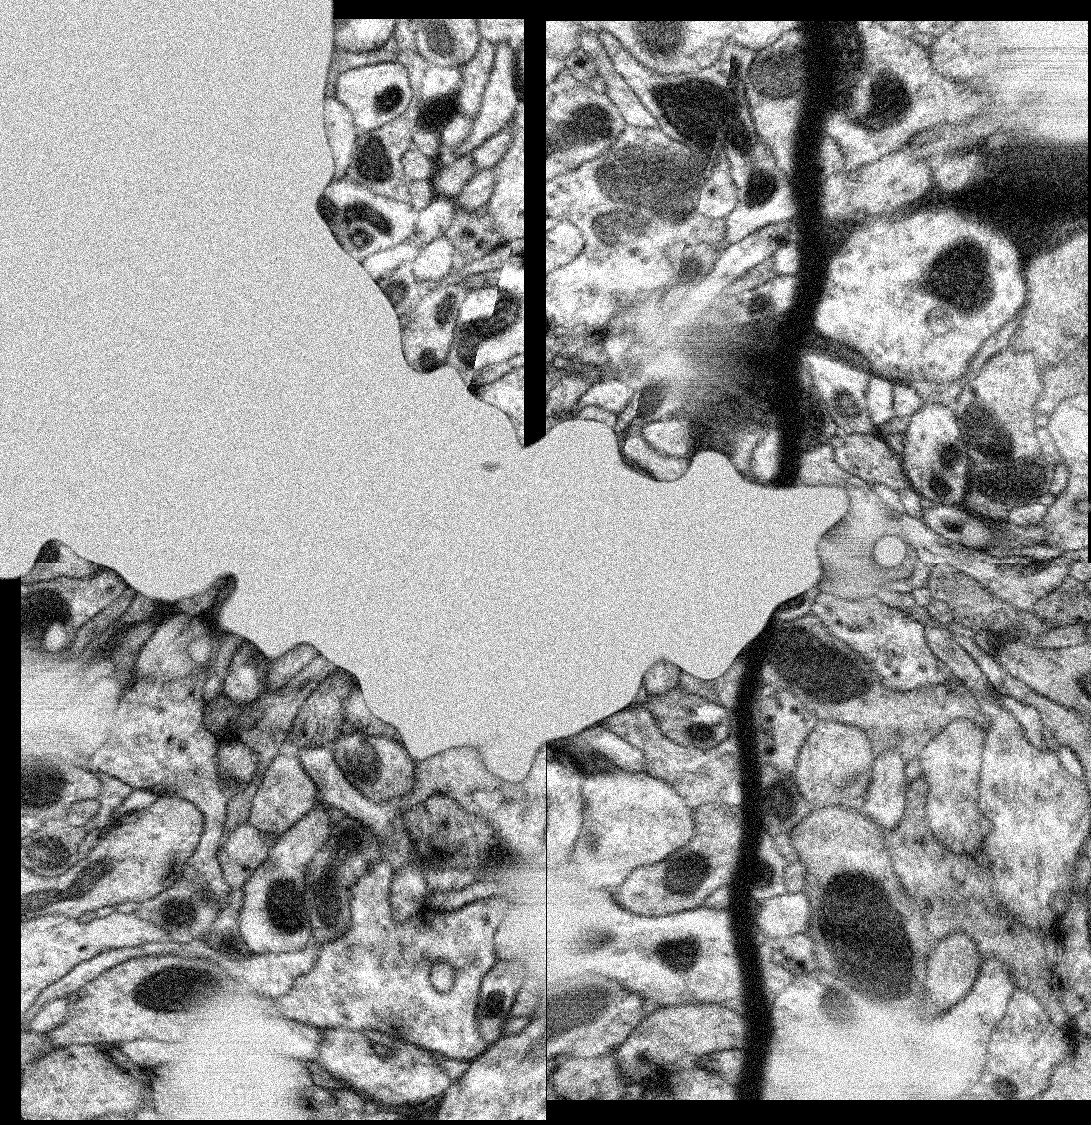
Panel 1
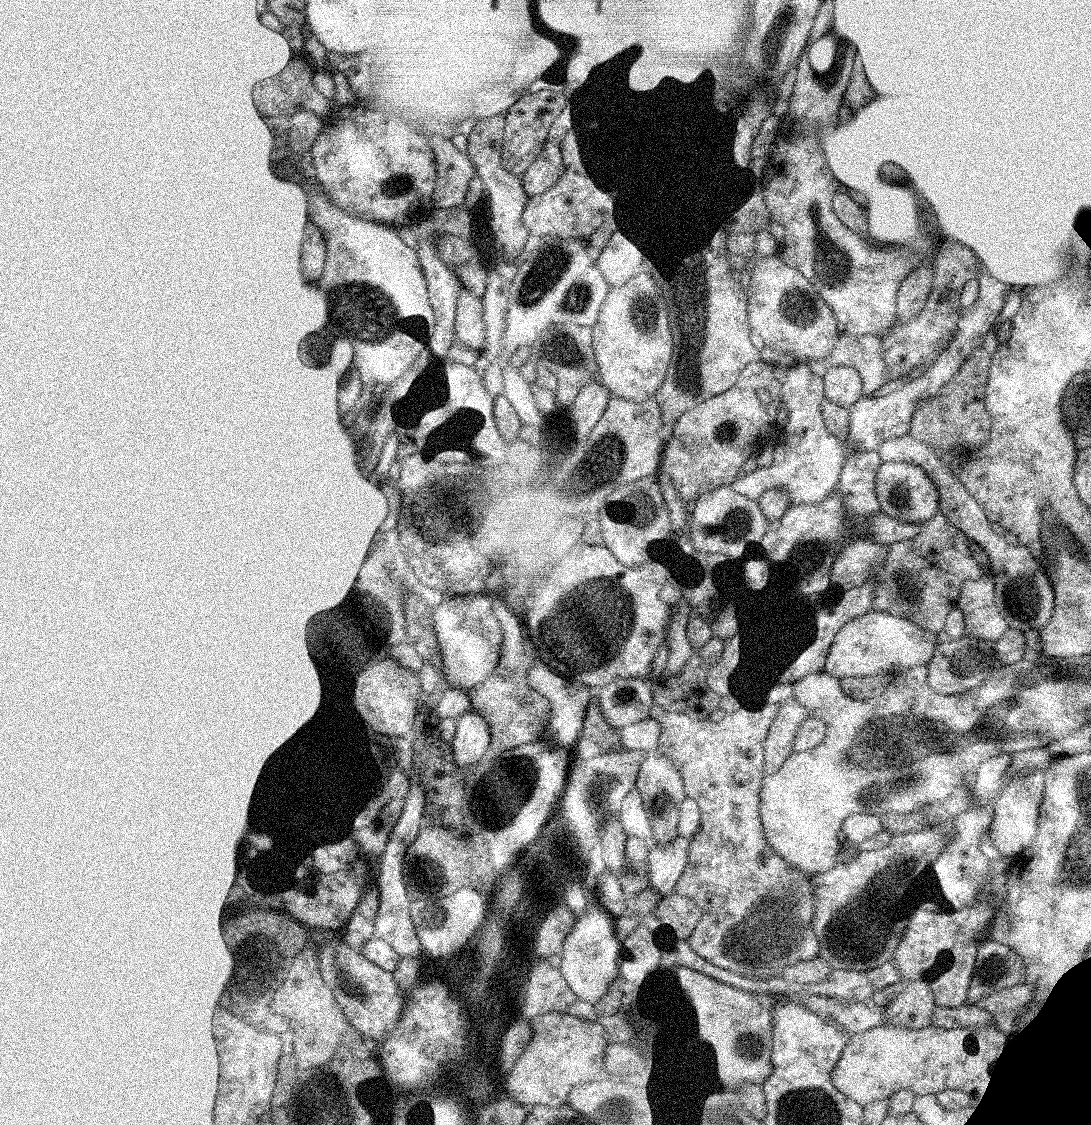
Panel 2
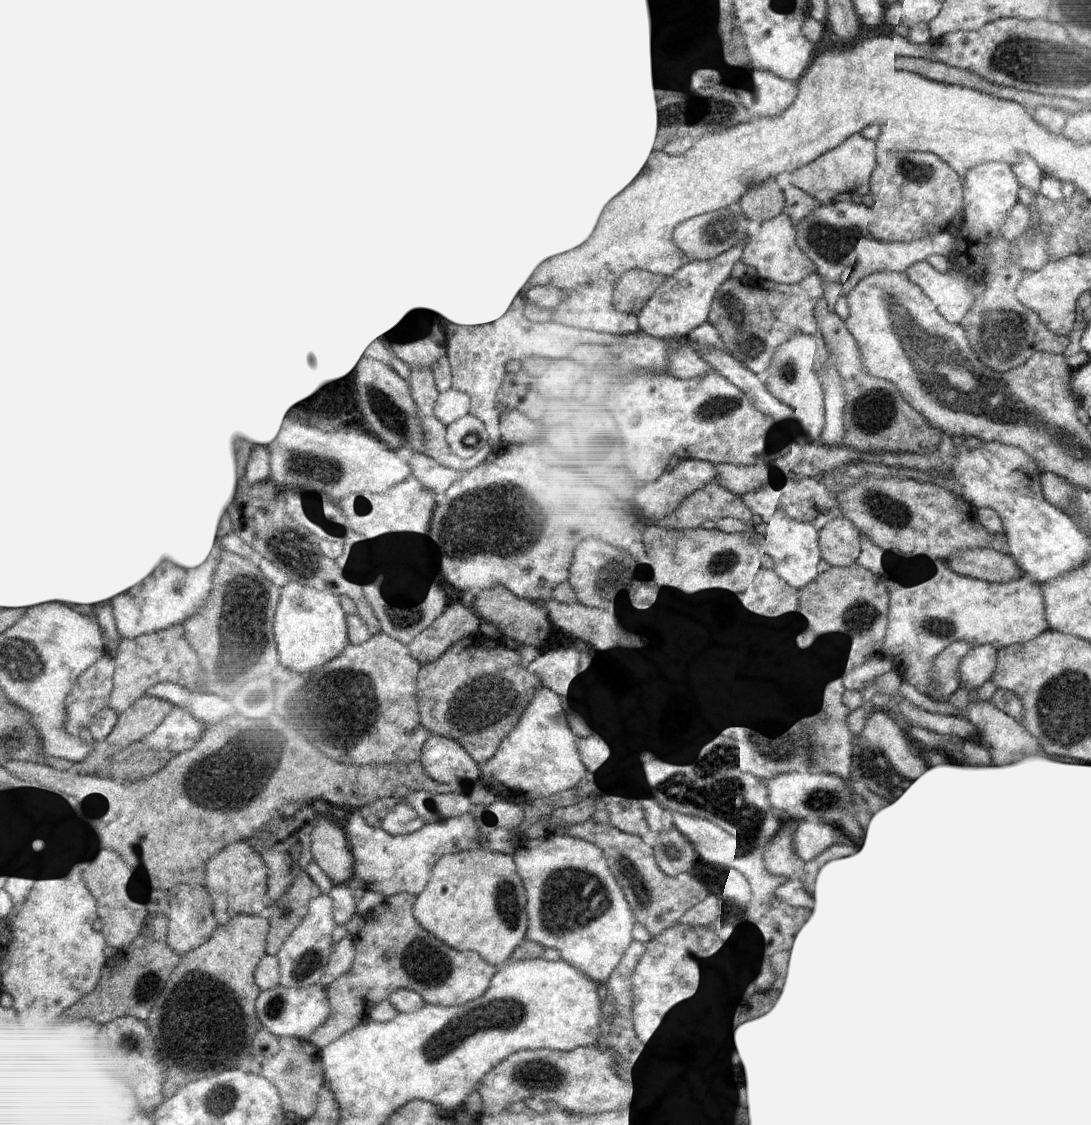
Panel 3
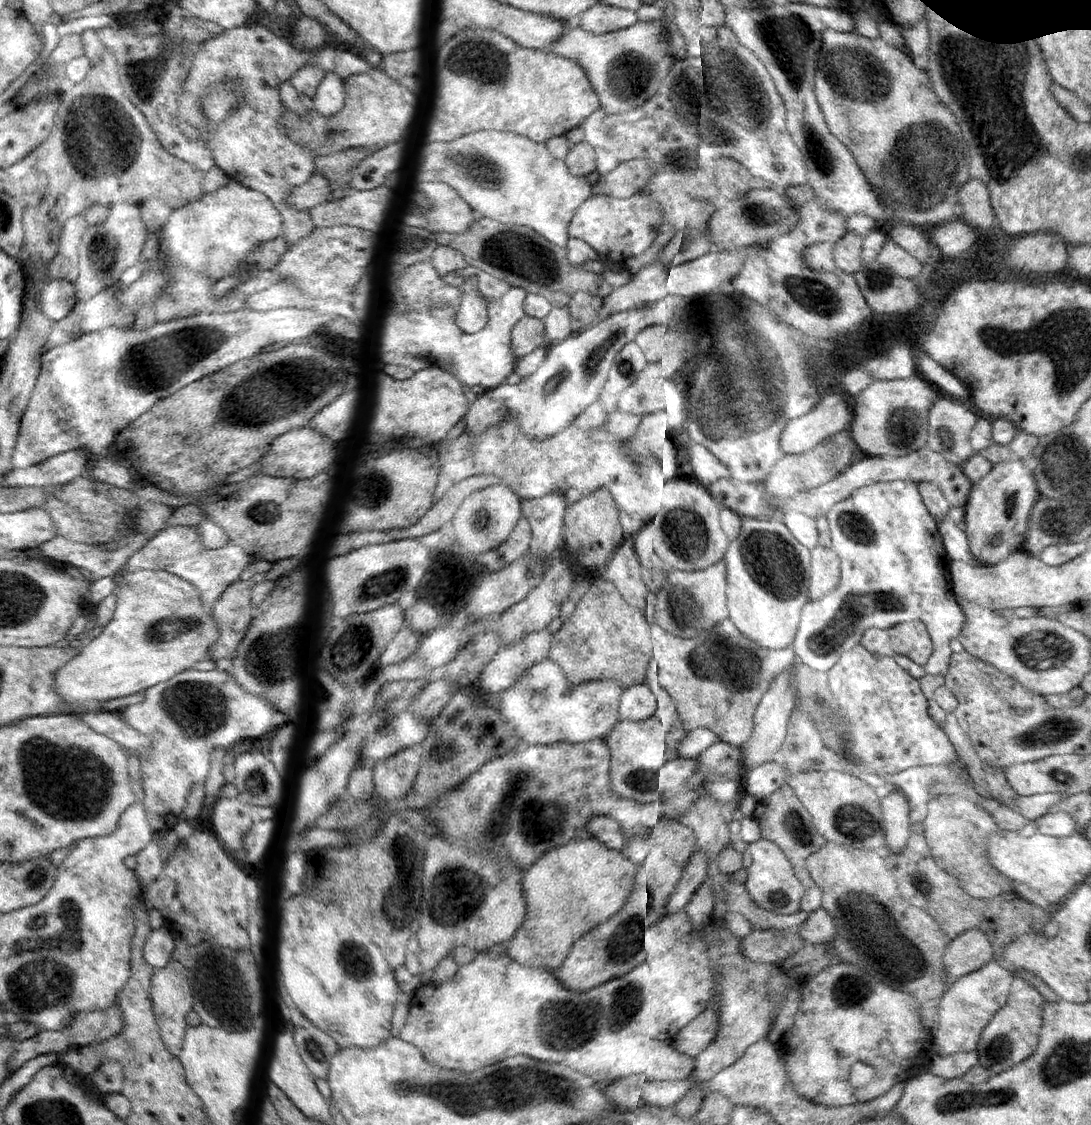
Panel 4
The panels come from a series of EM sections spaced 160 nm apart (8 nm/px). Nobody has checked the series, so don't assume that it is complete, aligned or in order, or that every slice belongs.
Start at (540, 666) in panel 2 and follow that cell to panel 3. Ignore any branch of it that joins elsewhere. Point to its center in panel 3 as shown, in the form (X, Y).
(433, 478)

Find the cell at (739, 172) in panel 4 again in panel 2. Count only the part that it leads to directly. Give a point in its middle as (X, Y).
(678, 915)

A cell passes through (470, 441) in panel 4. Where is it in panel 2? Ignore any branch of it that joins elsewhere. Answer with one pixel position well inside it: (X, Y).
(594, 619)

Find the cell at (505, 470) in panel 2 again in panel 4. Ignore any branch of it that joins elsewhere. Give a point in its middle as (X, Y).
(607, 637)

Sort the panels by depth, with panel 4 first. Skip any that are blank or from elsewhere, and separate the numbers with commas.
4, 1, 3, 2

